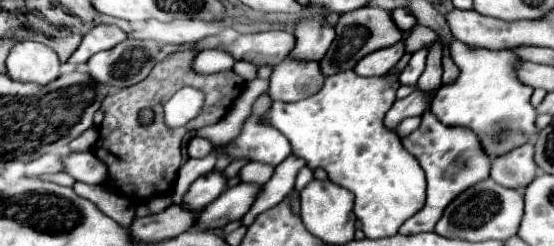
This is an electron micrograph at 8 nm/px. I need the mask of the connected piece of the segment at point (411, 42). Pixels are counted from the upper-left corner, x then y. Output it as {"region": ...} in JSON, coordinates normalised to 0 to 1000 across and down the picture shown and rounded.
{"region":[[[753,98],[749,114],[742,114],[738,146],[727,154],[727,171],[731,171],[731,211],[735,211],[735,220],[745,220],[745,211],[753,211],[753,203],[760,203],[760,195],[778,195],[778,187],[789,171],[789,154],[792,154],[792,146],[789,146],[785,122]]]}

